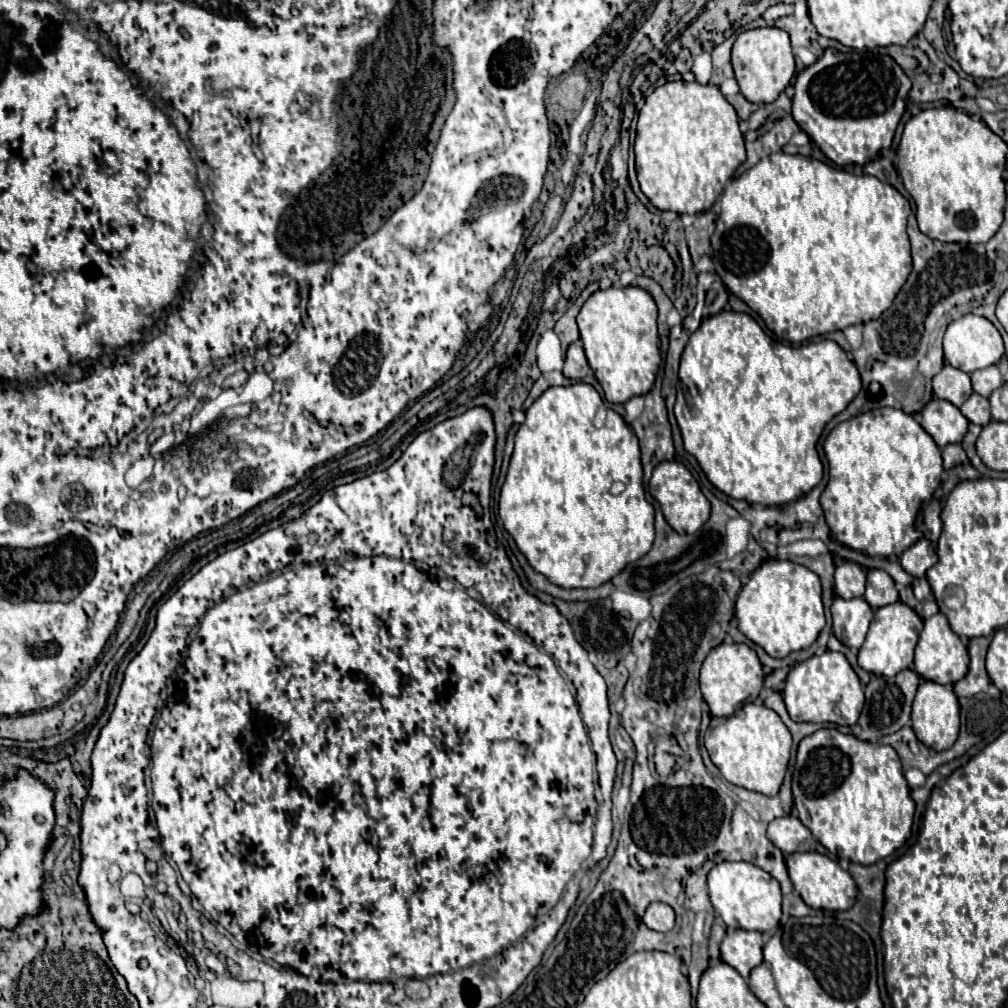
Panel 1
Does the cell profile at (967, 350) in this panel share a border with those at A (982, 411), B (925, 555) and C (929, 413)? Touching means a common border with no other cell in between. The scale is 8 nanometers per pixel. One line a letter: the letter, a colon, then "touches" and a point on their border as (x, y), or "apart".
A: apart
B: apart
C: apart

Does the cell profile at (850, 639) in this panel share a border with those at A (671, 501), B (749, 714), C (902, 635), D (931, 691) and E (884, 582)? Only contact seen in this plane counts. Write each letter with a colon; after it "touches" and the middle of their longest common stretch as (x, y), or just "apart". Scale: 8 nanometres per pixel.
A: apart
B: apart
C: touches (867, 630)
D: apart
E: touches (868, 603)

